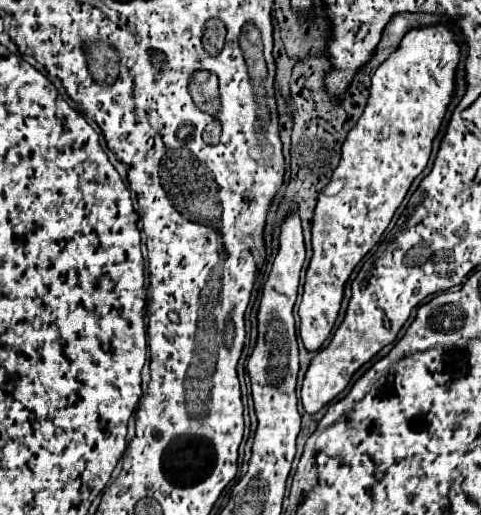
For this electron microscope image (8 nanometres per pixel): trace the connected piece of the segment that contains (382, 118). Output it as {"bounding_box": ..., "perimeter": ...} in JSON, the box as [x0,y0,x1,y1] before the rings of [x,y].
{"bounding_box":[299,25,461,351],"perimeter":[[[425,25],[411,29],[401,39],[397,51],[375,71],[367,107],[349,131],[339,167],[333,173],[333,181],[345,179],[345,187],[335,197],[321,193],[311,221],[313,257],[299,305],[299,335],[307,351],[317,351],[329,337],[341,309],[347,279],[357,263],[377,245],[413,179],[427,167],[433,139],[455,95],[459,59],[461,47],[455,33],[447,25]]]}

